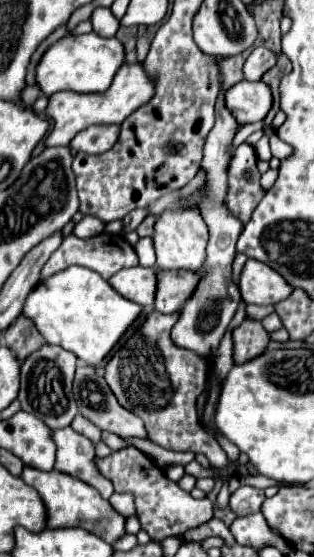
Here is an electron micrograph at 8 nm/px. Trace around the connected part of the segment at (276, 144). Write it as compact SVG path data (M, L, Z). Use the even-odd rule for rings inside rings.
M271 135L269 141L271 141L271 153L273 153L273 157L277 157L277 159L285 159L285 157L291 155L289 145L283 145L283 141L280 140L277 135Z

